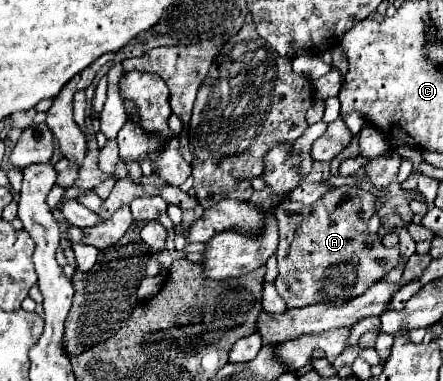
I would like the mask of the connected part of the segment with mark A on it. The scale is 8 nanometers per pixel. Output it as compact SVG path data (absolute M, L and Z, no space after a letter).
M357 185L333 187L313 205L283 201L275 207L281 235L277 247L279 275L275 279L275 287L277 293L285 299L287 309L309 307L317 303L347 303L347 299L363 295L363 291L367 291L371 283L383 279L397 265L399 249L383 247L381 241L377 237L371 237L367 231L367 221L371 219L373 213L375 213L375 197Z

